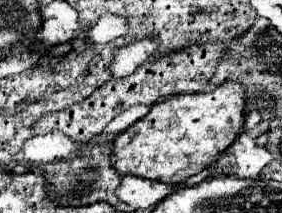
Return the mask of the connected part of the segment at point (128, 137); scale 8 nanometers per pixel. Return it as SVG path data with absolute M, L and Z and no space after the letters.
M225 82L211 92L179 94L155 102L147 116L129 130L117 134L111 146L111 162L119 174L133 174L159 182L185 182L189 176L209 168L217 154L225 152L243 126L245 88L239 82Z

